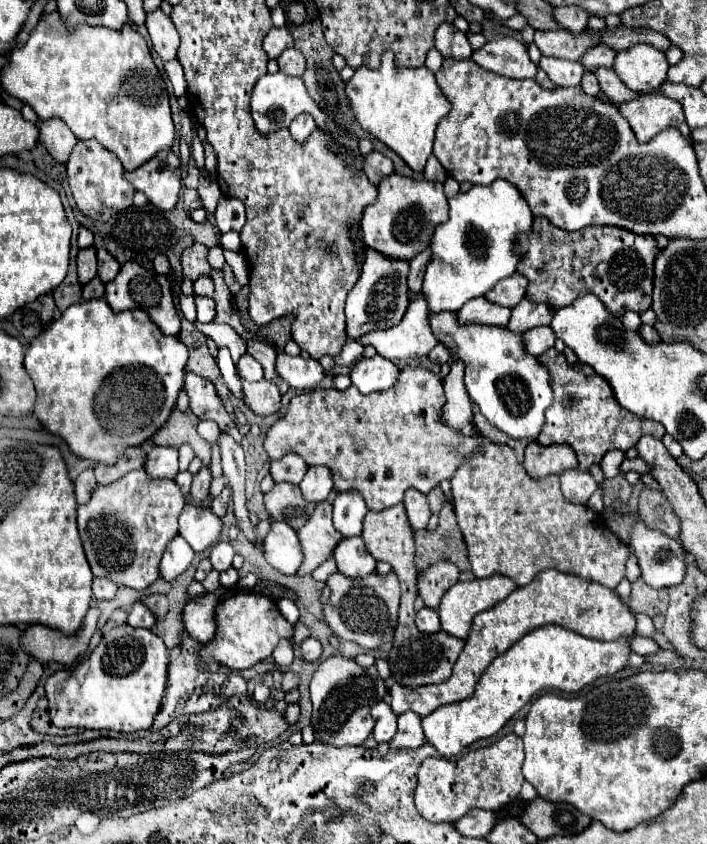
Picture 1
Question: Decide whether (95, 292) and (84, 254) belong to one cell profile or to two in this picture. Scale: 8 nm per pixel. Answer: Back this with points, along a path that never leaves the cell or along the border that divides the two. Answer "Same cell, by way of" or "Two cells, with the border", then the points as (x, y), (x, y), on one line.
Two cells, with the border (82, 286), (85, 286), (87, 283), (89, 283), (89, 281), (92, 281), (96, 276), (98, 276)

